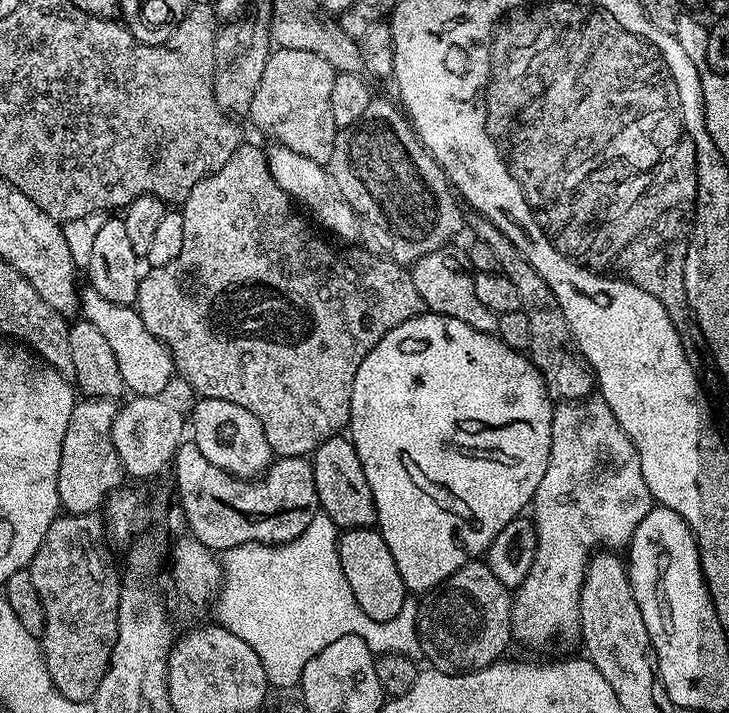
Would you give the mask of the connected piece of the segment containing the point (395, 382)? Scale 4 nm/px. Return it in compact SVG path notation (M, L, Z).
M425 311L410 318L410 322L402 322L402 326L390 330L390 334L386 334L386 338L382 338L382 342L378 342L370 354L366 354L362 366L358 366L358 374L354 374L350 439L366 470L370 492L374 494L375 527L382 534L386 546L390 546L390 554L394 554L394 566L398 566L398 574L402 574L402 582L409 593L426 593L450 578L454 570L483 557L490 542L498 538L502 526L517 519L523 513L520 511L523 508L525 511L531 505L538 482L542 482L542 474L546 474L546 462L550 462L553 407L554 401L546 390L542 374L521 349L506 346L506 342L491 332L479 332L466 326L466 322L458 322L458 318L446 318L437 312Z

